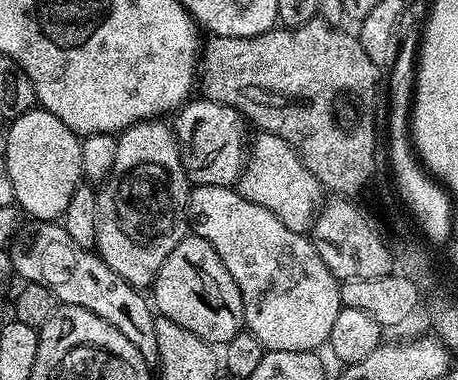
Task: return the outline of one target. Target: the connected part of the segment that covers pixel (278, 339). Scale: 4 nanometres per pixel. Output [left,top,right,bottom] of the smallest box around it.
[189,186,342,352]

